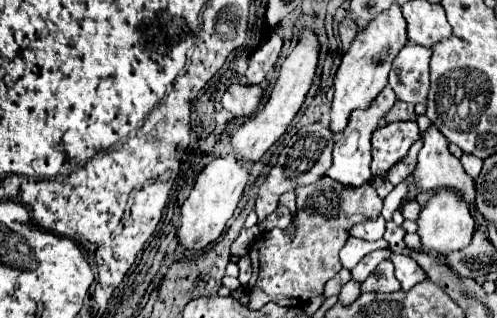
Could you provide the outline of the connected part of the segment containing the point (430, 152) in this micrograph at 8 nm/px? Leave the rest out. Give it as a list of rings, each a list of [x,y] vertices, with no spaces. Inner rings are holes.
[[[430,125],[422,135],[424,147],[418,153],[418,165],[414,169],[416,185],[422,189],[434,187],[458,187],[464,193],[464,199],[474,205],[474,181],[464,171],[460,159],[448,151],[448,139]]]

